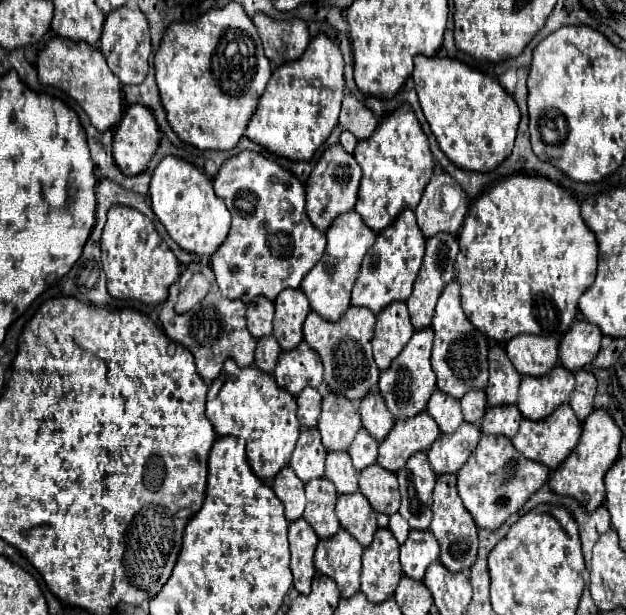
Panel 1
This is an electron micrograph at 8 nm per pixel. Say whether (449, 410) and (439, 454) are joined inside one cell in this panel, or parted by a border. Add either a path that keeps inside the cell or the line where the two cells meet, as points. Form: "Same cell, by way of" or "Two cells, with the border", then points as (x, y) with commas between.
Two cells, with the border (441, 433), (456, 433), (456, 430), (465, 421)

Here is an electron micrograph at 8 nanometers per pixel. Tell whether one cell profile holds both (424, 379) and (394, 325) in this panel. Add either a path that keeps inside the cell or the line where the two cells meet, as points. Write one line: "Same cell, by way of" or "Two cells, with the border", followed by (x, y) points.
Two cells, with the border (381, 371), (387, 370), (392, 365), (392, 362), (414, 335), (415, 330)

